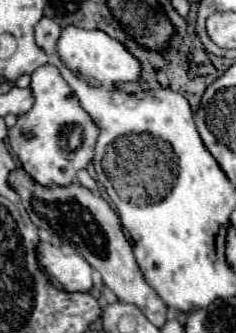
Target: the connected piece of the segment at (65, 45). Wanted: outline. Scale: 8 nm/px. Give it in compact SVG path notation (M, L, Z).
M67 26L57 42L57 54L69 70L85 78L89 86L95 88L115 88L119 82L139 82L141 76L141 62L119 40L103 34L101 30Z

